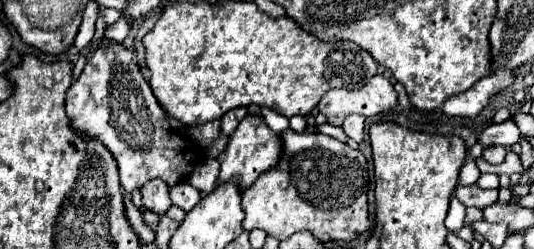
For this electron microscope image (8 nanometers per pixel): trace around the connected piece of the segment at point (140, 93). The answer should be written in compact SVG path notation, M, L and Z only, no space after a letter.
M111 43L109 47L99 45L93 57L87 61L81 77L71 83L67 91L67 115L73 121L73 129L83 137L95 137L103 143L117 161L121 187L133 195L133 203L141 207L141 187L151 179L163 179L169 187L185 181L195 169L195 145L189 139L179 137L167 123L167 113L161 109L159 101L153 97L149 83L145 81L139 65L133 61L133 53L121 43Z

